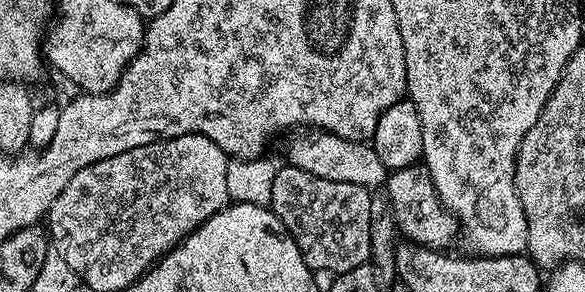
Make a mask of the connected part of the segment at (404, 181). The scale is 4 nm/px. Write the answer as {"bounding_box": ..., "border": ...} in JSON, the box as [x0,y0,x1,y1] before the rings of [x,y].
{"bounding_box":[383,166,459,250],"border":[[[424,166],[398,168],[390,171],[389,179],[383,185],[393,208],[393,218],[400,235],[406,241],[421,244],[424,248],[434,250],[448,249],[453,239],[458,239],[459,225],[454,217],[446,211],[437,196],[435,186],[429,177],[429,170]]]}

